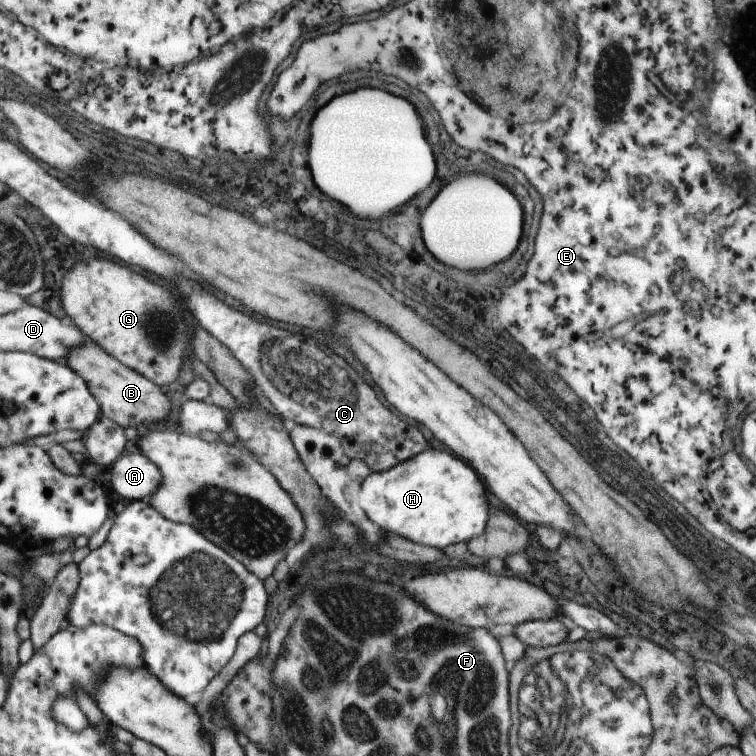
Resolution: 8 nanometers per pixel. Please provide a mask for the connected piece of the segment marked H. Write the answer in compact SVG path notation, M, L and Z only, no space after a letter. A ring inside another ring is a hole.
M433 448L420 452L418 456L413 456L390 470L371 472L361 484L359 503L366 516L379 526L382 534L394 532L416 544L434 546L438 550L460 542L468 543L475 536L482 535L489 523L488 504L480 478L459 457Z

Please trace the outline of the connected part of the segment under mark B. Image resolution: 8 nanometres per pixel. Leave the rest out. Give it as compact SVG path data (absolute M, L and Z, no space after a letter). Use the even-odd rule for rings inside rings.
M88 339L84 346L70 352L66 362L91 385L92 392L103 406L103 416L115 421L123 429L136 428L140 424L155 424L166 420L170 415L172 402L160 386L155 381L148 380L143 373L136 372L136 369L128 368L128 365L116 360L103 346Z

